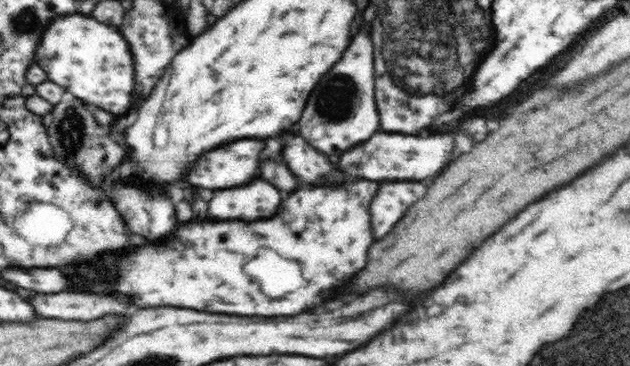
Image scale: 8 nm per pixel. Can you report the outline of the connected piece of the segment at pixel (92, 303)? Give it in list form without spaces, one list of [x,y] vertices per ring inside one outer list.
[[[33,293],[29,303],[41,317],[85,317],[89,321],[89,317],[97,317],[97,313],[109,313],[109,309],[121,309],[123,315],[128,314],[121,301],[101,301],[101,297],[85,297],[85,293]]]

